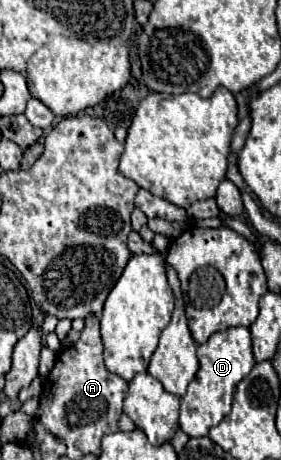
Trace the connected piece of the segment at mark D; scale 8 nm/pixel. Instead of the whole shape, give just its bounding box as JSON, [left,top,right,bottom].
[179,326,255,438]

